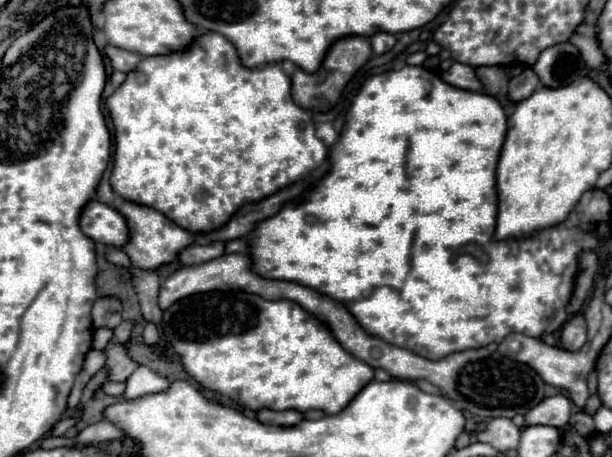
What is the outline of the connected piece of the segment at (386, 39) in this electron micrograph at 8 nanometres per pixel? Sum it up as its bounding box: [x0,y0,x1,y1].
[371,33,395,55]

